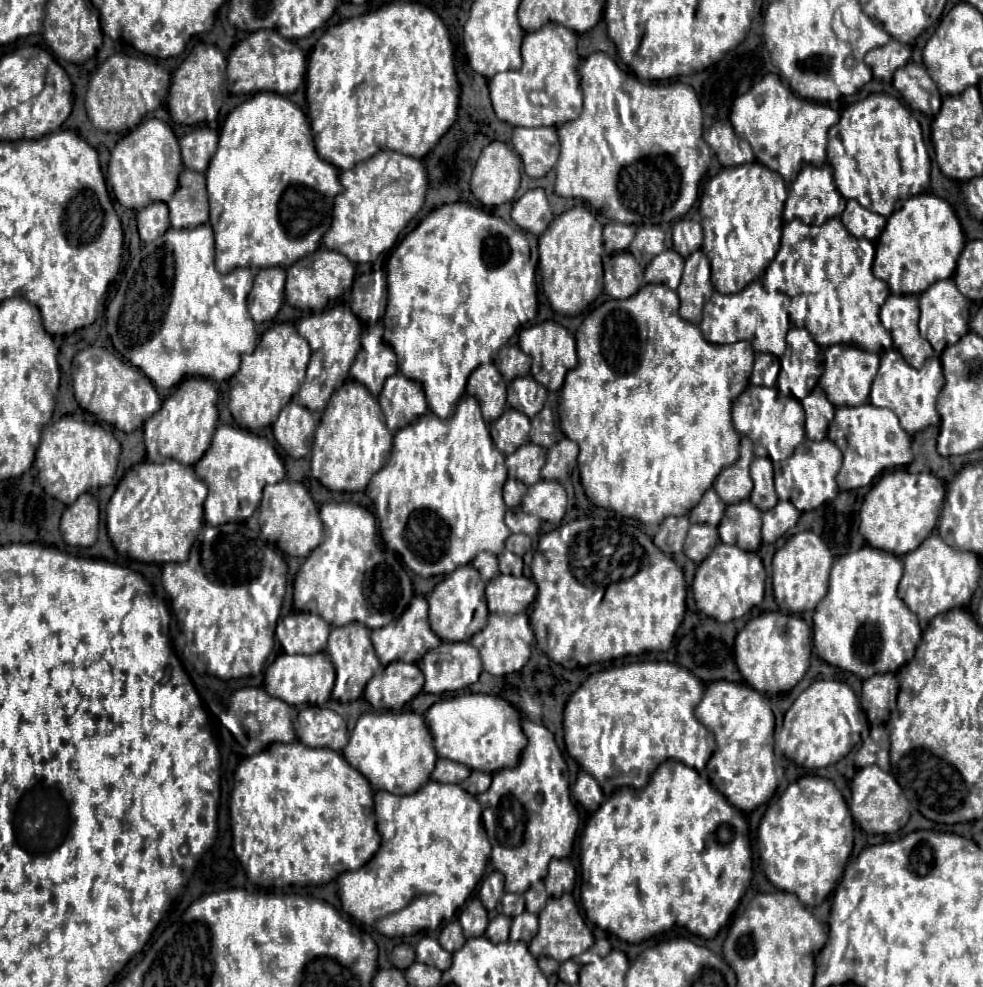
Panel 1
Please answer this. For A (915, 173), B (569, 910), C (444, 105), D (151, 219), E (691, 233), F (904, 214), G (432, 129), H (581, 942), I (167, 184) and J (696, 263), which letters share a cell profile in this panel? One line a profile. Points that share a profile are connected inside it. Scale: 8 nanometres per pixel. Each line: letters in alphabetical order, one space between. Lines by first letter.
A
B H
C G
D
E
F
I
J

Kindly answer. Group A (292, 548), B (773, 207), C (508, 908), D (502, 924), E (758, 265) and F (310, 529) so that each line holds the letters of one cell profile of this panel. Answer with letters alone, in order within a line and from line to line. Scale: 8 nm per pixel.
A F
B E
C
D

